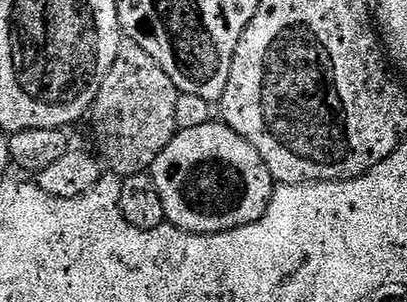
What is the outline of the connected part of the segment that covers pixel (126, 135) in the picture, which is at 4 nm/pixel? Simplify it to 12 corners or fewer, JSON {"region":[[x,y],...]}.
{"region":[[122,40],[89,120],[124,179],[148,172],[178,130],[180,93]]}

